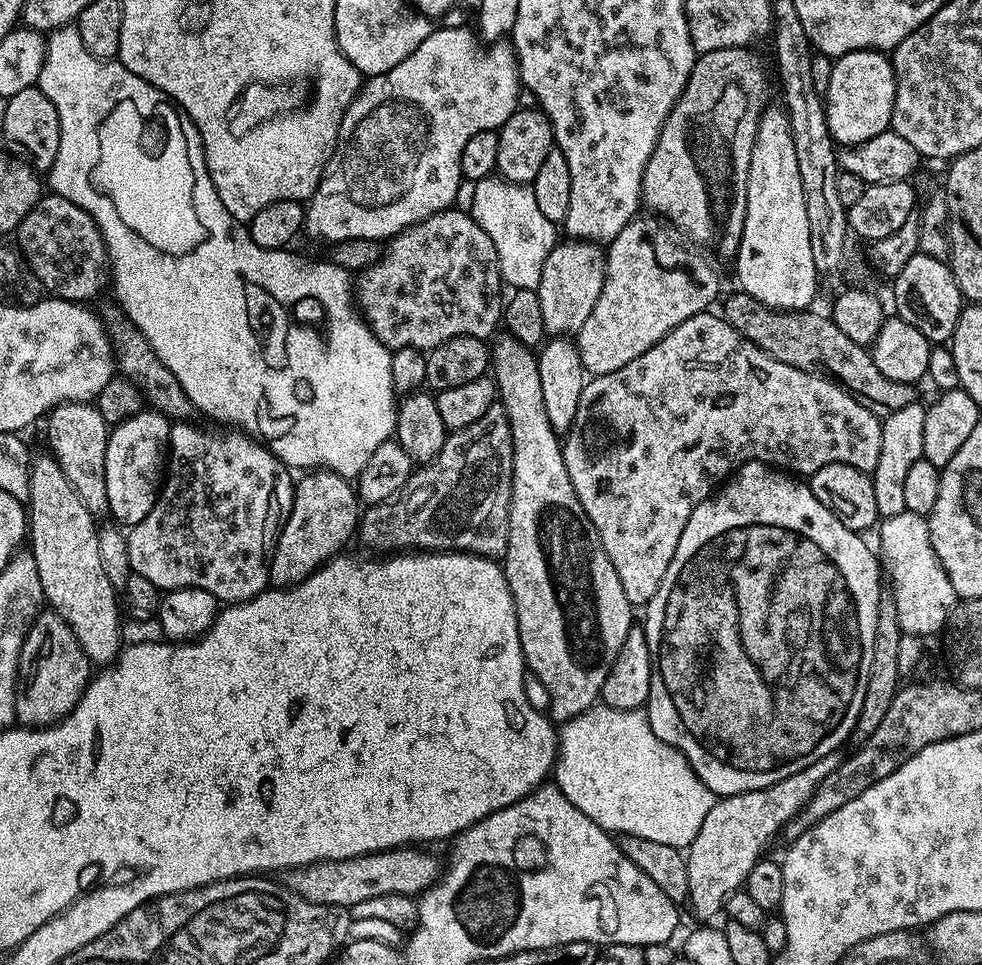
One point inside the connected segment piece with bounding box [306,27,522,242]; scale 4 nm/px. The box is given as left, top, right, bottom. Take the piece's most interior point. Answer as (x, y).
(397, 160)

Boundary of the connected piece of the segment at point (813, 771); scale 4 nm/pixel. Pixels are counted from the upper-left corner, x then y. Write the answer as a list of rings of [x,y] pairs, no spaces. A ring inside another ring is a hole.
[[[835,755],[824,756],[818,762],[806,766],[798,774],[780,780],[769,788],[739,792],[736,796],[717,799],[712,805],[702,830],[686,849],[688,861],[688,899],[697,921],[712,922],[722,912],[725,903],[747,880],[750,870],[761,859],[768,839],[777,834],[794,814],[799,812],[815,791],[816,787],[838,767]]]

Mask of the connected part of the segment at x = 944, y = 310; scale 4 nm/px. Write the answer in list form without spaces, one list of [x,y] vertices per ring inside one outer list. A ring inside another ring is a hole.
[[[923,254],[912,256],[891,283],[895,315],[910,322],[910,326],[914,326],[914,330],[921,332],[929,342],[951,341],[960,317],[962,297],[956,276],[945,261]]]

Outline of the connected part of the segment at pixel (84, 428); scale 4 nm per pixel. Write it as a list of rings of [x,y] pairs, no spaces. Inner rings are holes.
[[[88,402],[59,404],[47,413],[48,444],[51,455],[58,461],[64,477],[72,483],[89,512],[107,513],[108,494],[106,492],[106,446],[110,425],[103,420],[96,406]]]

